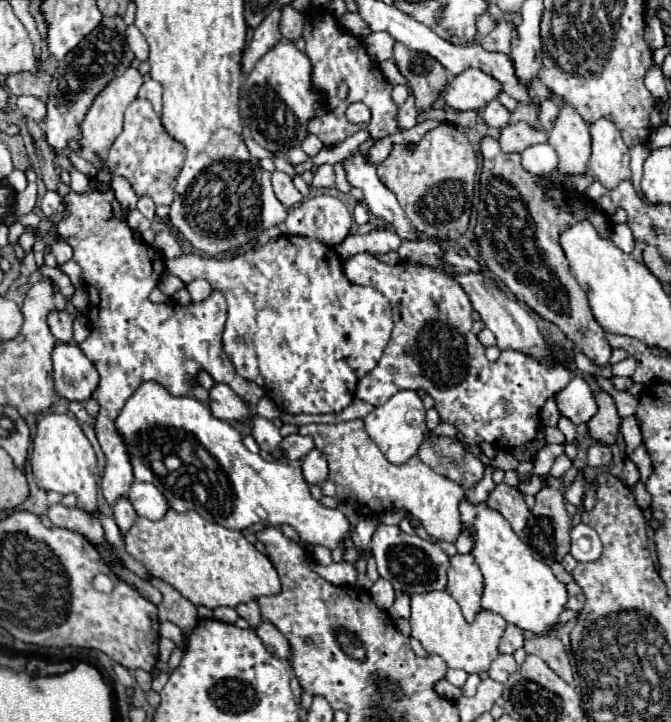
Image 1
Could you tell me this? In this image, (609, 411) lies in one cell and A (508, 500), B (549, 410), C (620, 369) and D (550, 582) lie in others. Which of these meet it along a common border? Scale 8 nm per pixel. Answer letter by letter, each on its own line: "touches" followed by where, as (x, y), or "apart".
A: apart
B: apart
C: apart
D: apart

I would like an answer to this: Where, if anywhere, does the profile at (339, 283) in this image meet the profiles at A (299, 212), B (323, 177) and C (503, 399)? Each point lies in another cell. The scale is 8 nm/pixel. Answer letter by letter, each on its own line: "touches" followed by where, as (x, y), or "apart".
A: touches (295, 234)
B: apart
C: touches (391, 317)

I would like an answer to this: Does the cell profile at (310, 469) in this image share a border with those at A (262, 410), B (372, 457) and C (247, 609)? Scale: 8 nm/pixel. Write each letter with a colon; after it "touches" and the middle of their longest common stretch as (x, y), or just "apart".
A: apart
B: touches (325, 459)
C: apart

